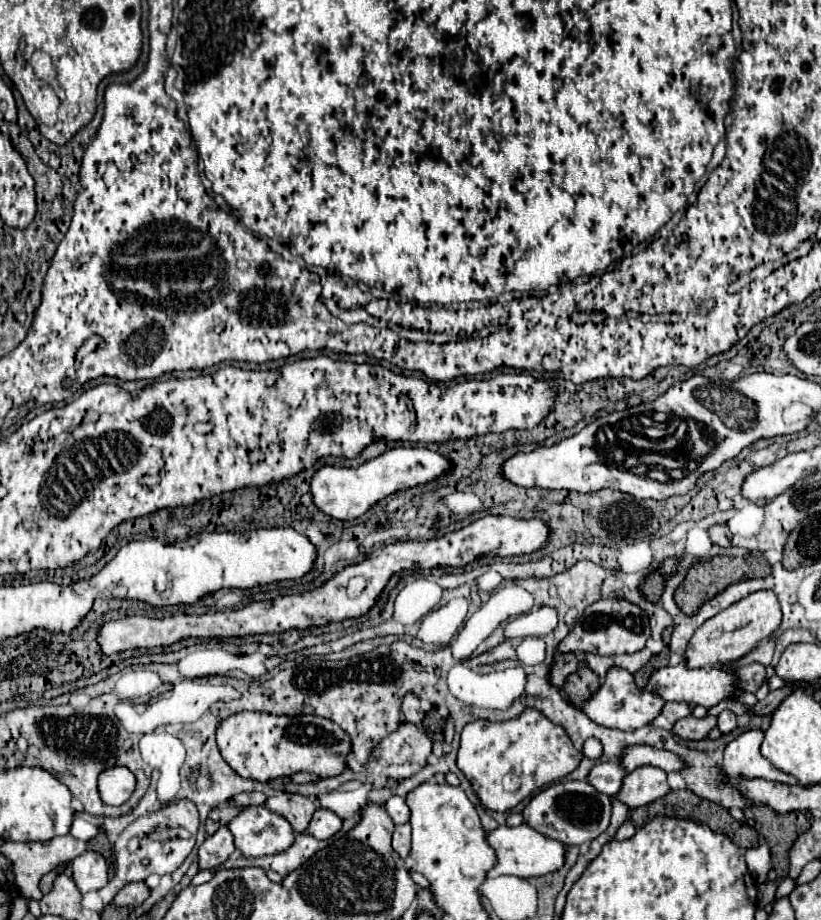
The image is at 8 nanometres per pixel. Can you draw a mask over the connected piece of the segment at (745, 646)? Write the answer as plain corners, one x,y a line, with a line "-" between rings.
773,591
751,593
745,599
733,603
731,607
721,611
719,615
705,621
695,631
695,635
691,637
689,649
685,651
687,665
697,669
697,667
711,667
711,665
717,665
717,663
725,665
725,663
737,661
743,655
747,655
749,651
753,651
759,641
771,637
773,631
781,625
781,619
783,619
781,607
779,607
777,595

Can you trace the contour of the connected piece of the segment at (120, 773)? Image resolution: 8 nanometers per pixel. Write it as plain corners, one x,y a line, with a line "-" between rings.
113,767
99,775
99,793
107,805
123,805
135,789
135,775
127,767

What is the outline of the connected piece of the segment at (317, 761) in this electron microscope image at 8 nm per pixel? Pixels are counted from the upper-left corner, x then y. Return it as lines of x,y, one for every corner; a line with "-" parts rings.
241,711
225,719
217,729
217,745
235,773
261,783
299,771
337,777
347,769
347,755
351,753
351,737
331,719
317,715
277,717
257,711

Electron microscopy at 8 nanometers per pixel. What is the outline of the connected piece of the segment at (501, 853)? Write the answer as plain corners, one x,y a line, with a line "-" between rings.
501,825
497,831
489,833
487,841
497,853
497,865
487,873
489,877
515,875
515,877
531,879
531,877
541,877
541,875
553,873
553,871
561,869
565,863
565,849
567,847
563,843
553,841
553,839
545,839
545,835
533,831
529,825
519,825
519,827

